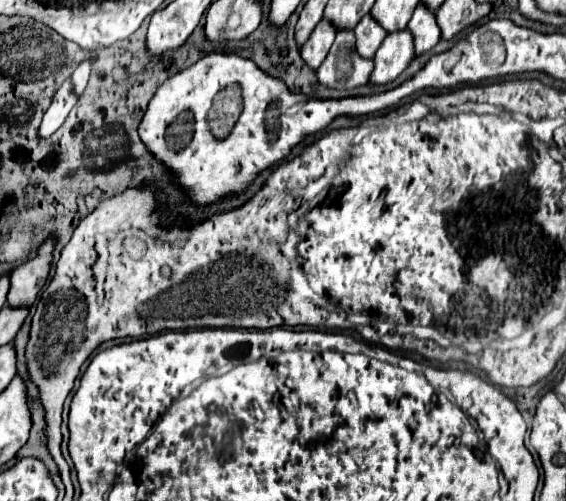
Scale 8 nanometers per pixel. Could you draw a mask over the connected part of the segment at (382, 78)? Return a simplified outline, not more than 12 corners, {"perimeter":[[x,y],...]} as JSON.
{"perimeter":[[407,30],[387,34],[369,84],[397,80],[411,60]]}

